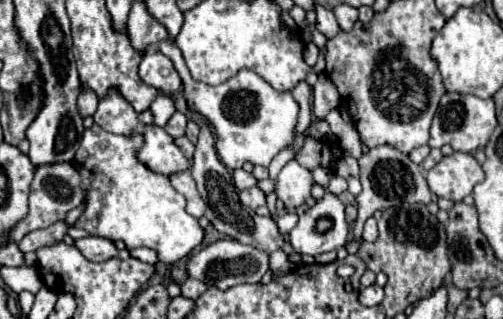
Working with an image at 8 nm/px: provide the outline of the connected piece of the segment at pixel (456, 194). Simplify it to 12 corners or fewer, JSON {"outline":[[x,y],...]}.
{"outline":[[454,152],[428,174],[430,190],[460,202],[484,180],[472,154]]}

